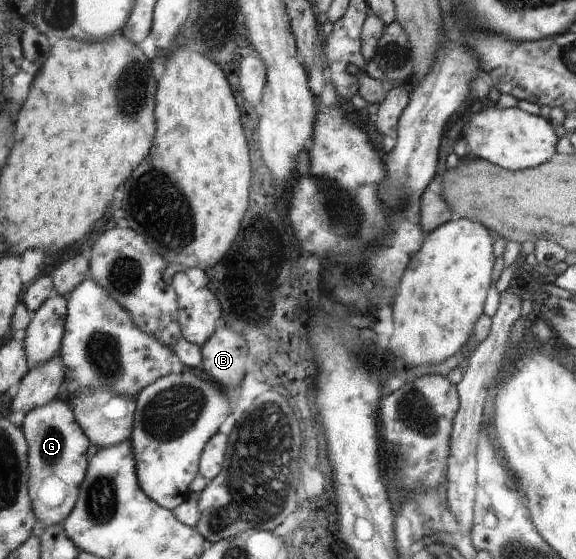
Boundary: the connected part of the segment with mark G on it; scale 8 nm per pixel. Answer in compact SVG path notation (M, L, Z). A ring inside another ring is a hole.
M66 397L48 402L46 406L34 408L20 418L28 445L27 491L36 518L40 524L56 526L70 516L79 496L80 484L86 474L86 450L88 437L76 422L75 413Z

